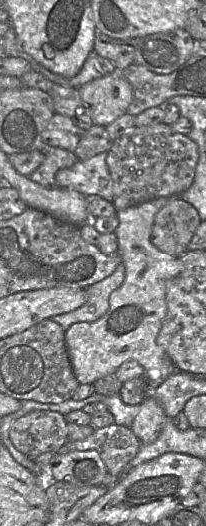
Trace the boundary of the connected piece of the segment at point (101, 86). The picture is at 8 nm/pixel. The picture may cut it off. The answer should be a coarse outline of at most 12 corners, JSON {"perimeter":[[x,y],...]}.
{"perimeter":[[116,70],[82,85],[93,123],[127,112],[131,84]]}

